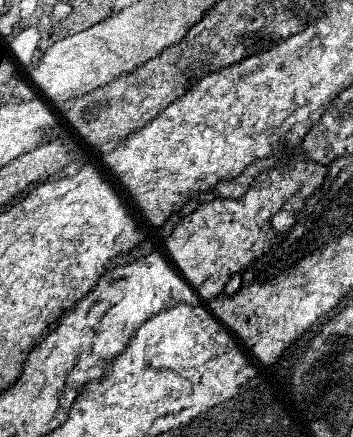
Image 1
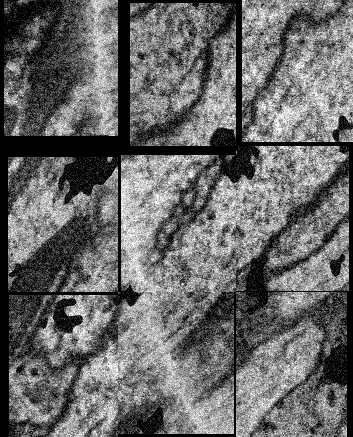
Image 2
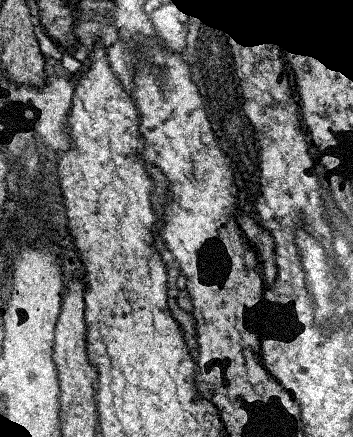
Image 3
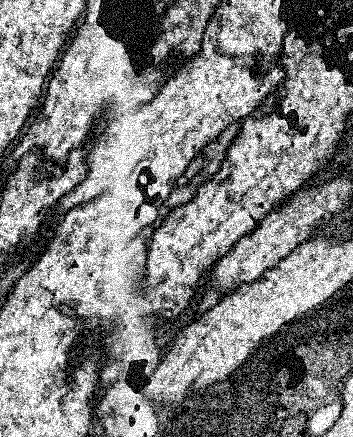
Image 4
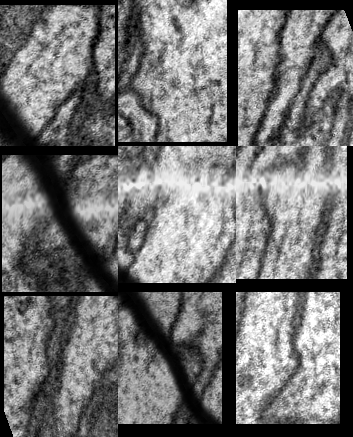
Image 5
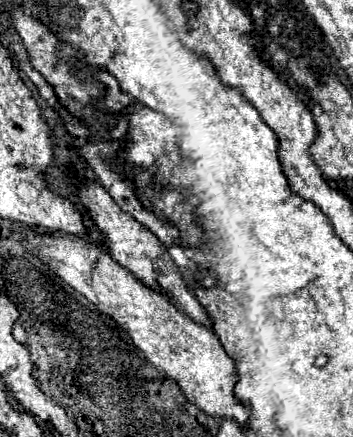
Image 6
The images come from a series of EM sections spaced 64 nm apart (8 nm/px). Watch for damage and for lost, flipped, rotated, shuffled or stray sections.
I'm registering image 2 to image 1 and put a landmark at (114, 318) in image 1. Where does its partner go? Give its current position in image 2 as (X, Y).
(228, 97)

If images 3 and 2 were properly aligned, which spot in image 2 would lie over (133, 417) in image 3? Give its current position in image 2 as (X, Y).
(304, 154)

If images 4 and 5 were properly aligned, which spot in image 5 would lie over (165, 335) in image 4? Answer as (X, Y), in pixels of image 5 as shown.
(90, 77)

